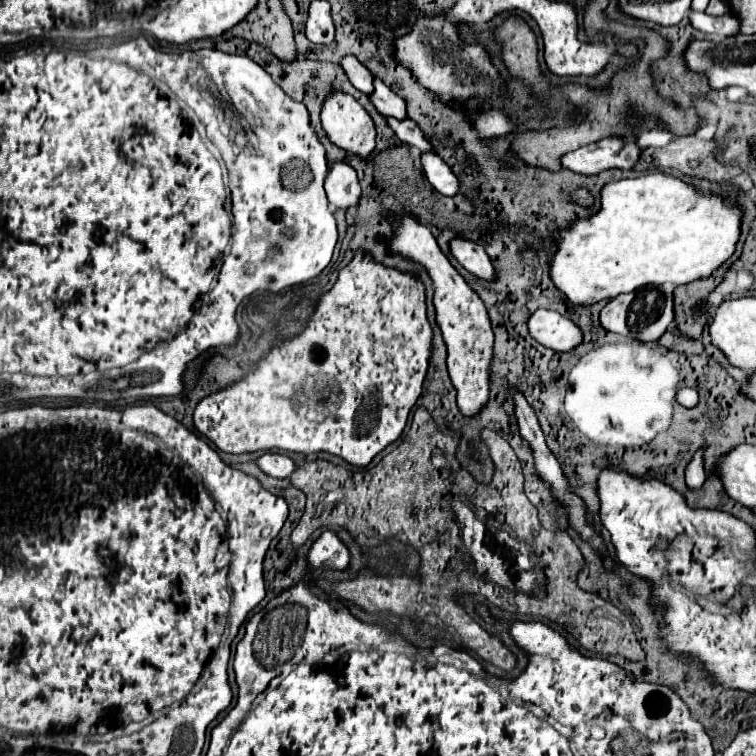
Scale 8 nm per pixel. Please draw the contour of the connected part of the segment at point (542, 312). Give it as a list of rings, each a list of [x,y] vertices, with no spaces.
[[[539,308],[529,316],[527,330],[535,342],[555,352],[567,352],[581,342],[581,328],[577,324],[559,312],[545,308]]]

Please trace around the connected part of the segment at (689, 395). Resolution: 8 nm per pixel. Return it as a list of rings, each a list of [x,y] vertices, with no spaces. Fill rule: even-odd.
[[[681,388],[679,392],[677,392],[677,402],[679,404],[683,404],[685,408],[693,408],[693,406],[697,406],[697,390],[695,388]]]

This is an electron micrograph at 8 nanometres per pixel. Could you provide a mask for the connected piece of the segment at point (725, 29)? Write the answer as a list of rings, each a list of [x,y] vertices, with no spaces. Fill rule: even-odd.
[[[689,10],[687,14],[689,24],[707,34],[707,36],[717,36],[717,38],[725,38],[725,36],[733,36],[739,34],[739,22],[733,14],[725,14],[725,16],[707,16],[703,12],[697,10]]]

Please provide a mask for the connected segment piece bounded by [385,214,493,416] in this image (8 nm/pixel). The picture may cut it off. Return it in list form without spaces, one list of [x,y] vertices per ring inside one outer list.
[[[389,214],[385,216],[391,226],[391,236],[387,238],[387,248],[391,254],[401,256],[405,260],[421,264],[435,288],[433,304],[437,312],[437,326],[441,328],[443,340],[447,344],[447,366],[451,382],[457,390],[457,404],[465,416],[473,416],[481,410],[489,396],[489,362],[491,362],[491,346],[493,346],[493,330],[487,316],[487,310],[471,290],[471,286],[463,280],[463,276],[451,266],[447,256],[437,246],[433,234],[427,226],[419,224],[411,214]]]

